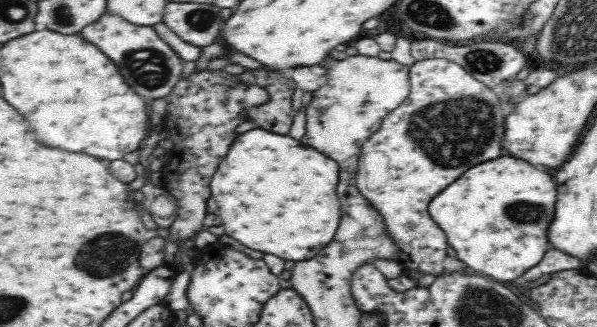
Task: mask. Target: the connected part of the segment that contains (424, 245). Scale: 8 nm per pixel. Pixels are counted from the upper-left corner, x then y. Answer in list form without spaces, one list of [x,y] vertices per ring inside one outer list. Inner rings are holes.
[[[428,59],[416,61],[409,67],[411,89],[406,100],[403,100],[387,116],[382,118],[378,131],[374,132],[362,144],[362,156],[358,164],[356,186],[360,194],[380,212],[384,218],[386,235],[396,243],[399,254],[397,262],[402,265],[402,274],[407,277],[444,273],[472,273],[458,258],[448,256],[448,238],[430,218],[428,204],[430,196],[440,194],[456,178],[460,178],[468,168],[498,159],[502,154],[502,138],[505,132],[505,119],[511,107],[505,104],[491,88],[476,80],[462,65],[446,59]],[[444,138],[458,138],[458,144],[446,144]]]

